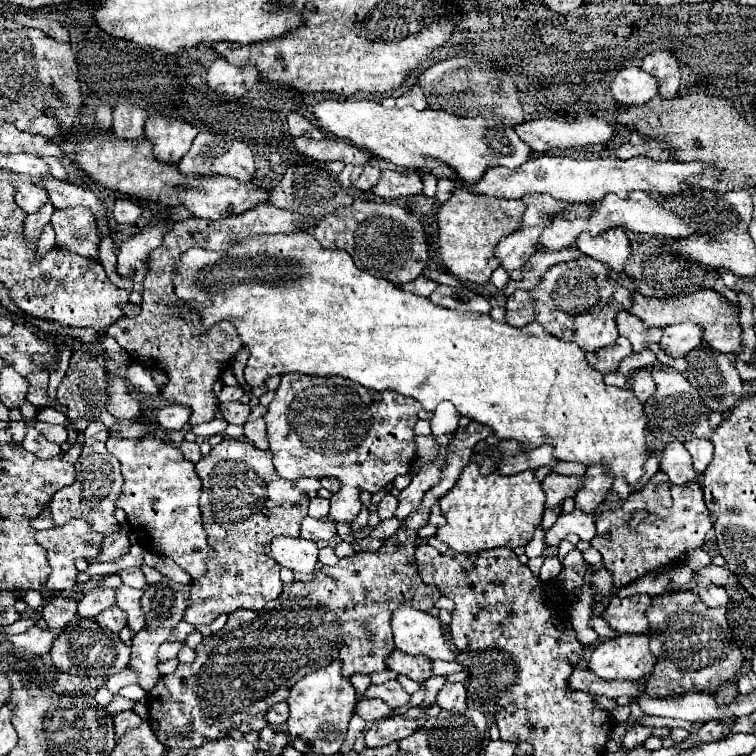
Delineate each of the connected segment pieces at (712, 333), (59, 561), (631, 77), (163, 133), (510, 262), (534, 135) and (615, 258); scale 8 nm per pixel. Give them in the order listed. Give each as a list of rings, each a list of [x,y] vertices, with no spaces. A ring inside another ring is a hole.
[[[699,289],[699,291],[691,293],[691,295],[675,297],[675,299],[645,297],[645,295],[635,291],[631,295],[631,307],[627,311],[637,315],[649,327],[667,327],[667,325],[673,325],[673,323],[691,321],[691,323],[695,323],[695,325],[699,325],[703,329],[703,341],[707,345],[711,345],[715,351],[721,351],[721,353],[739,353],[743,349],[739,319],[735,317],[735,311],[727,305],[725,297],[719,295],[713,289]]]
[[[75,519],[67,527],[37,531],[35,541],[47,551],[47,559],[49,559],[49,565],[51,565],[51,573],[49,573],[49,577],[45,581],[45,587],[51,589],[51,591],[67,591],[76,583],[78,571],[75,566],[75,559],[89,559],[89,557],[99,555],[103,537],[95,535],[87,527],[87,523],[83,523],[83,519]]]
[[[639,67],[621,69],[615,79],[611,81],[611,93],[617,103],[621,105],[639,105],[647,103],[657,95],[655,77],[647,75]]]
[[[155,115],[145,121],[145,137],[153,143],[155,159],[161,159],[163,163],[177,165],[189,151],[195,135],[195,127],[181,123],[181,119],[175,117]]]
[[[543,225],[539,227],[521,227],[517,233],[503,237],[495,247],[495,257],[501,261],[501,267],[509,273],[511,279],[523,279],[523,265],[537,251],[537,237],[541,235]]]
[[[591,115],[575,119],[571,123],[559,119],[533,119],[515,127],[517,135],[535,151],[545,153],[549,149],[583,147],[591,143],[607,143],[613,139],[613,125],[603,115]]]
[[[623,227],[605,231],[599,237],[591,237],[591,235],[583,233],[577,239],[577,247],[585,255],[589,255],[589,257],[593,257],[593,259],[597,259],[601,263],[605,263],[607,267],[611,267],[617,273],[623,273],[625,263],[631,257],[629,239],[627,239],[627,233],[625,233]]]

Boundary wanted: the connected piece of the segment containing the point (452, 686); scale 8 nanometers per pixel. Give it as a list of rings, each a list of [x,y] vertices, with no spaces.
[[[445,683],[437,695],[437,703],[447,711],[465,711],[467,709],[467,689],[463,683]]]

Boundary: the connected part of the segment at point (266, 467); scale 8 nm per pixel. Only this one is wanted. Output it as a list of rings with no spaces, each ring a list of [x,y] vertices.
[[[223,439],[213,451],[203,457],[195,471],[203,483],[199,507],[203,513],[203,527],[211,541],[211,547],[217,551],[217,559],[209,565],[209,571],[203,579],[191,583],[191,599],[185,611],[185,621],[199,625],[211,623],[223,613],[233,613],[237,609],[251,609],[261,611],[261,607],[275,599],[281,593],[283,581],[279,579],[279,563],[271,559],[271,539],[277,535],[299,535],[299,527],[303,517],[307,515],[309,499],[295,487],[295,481],[281,479],[271,463],[271,451],[261,451],[253,443],[243,439]]]

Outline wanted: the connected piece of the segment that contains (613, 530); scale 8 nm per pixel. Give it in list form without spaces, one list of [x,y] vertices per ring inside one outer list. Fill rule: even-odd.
[[[657,471],[649,479],[649,483],[645,485],[643,491],[629,495],[629,499],[623,503],[623,507],[597,515],[597,521],[595,521],[597,535],[595,535],[595,539],[591,539],[591,545],[601,553],[603,565],[605,565],[605,569],[611,571],[613,585],[617,589],[629,585],[631,581],[635,581],[637,577],[641,577],[649,571],[679,563],[687,551],[703,547],[705,537],[711,531],[711,519],[709,519],[709,511],[705,507],[703,491],[701,491],[699,483],[695,483],[695,481],[689,481],[685,485],[669,483],[671,501],[673,501],[671,507],[663,507],[659,503],[657,487],[661,483],[667,483],[667,475],[663,471]],[[635,509],[649,511],[649,517],[643,523],[639,523],[637,527],[629,527],[629,517]]]

